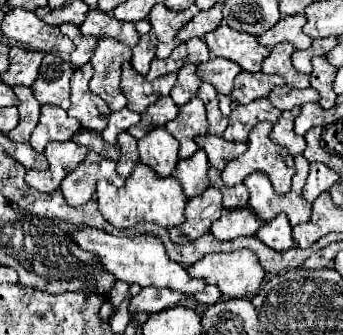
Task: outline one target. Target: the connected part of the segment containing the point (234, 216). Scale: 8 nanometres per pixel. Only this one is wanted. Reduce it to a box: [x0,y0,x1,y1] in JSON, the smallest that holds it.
[210,206,264,240]

